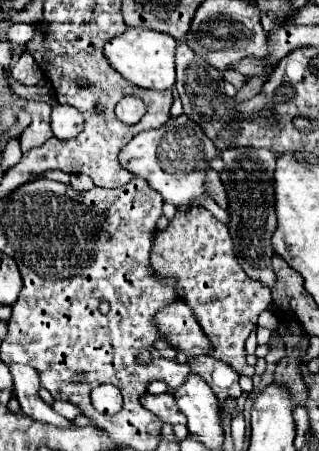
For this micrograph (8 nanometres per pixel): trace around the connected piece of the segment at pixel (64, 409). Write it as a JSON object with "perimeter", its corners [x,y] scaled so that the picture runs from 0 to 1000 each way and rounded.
{"perimeter":[[[172,889],[172,894],[166,894],[166,907],[172,907],[185,920],[210,925],[216,933],[229,933],[229,929],[248,925],[248,920],[260,920],[254,907],[248,907],[241,898],[229,898],[229,894],[204,894],[204,889]]]}

